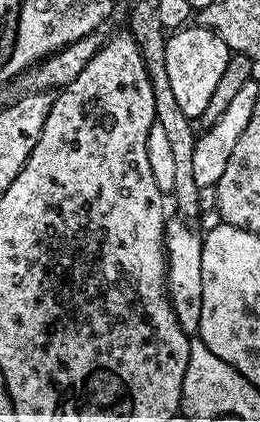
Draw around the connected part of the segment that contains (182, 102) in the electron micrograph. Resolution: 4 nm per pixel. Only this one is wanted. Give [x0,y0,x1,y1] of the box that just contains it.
[166,24,230,120]

